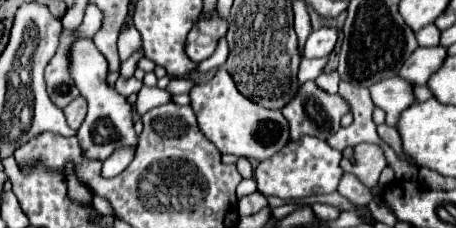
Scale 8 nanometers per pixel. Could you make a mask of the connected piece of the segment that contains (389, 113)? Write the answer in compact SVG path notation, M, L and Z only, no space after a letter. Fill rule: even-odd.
M392 76L388 80L382 80L370 86L370 96L372 96L372 102L386 112L388 126L394 126L394 122L398 120L398 114L414 102L412 86L398 76Z

